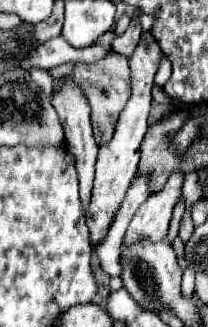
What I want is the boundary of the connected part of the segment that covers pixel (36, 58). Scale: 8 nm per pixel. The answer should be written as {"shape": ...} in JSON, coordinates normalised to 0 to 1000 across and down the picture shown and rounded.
{"shape":[[[250,116],[212,135],[192,135],[144,171],[135,183],[106,196],[125,214],[144,214],[144,202],[173,202],[173,208],[221,208],[221,214],[250,214],[250,208],[279,208],[298,196],[356,196],[356,202],[385,202],[385,196],[442,196],[442,190],[471,190],[490,177],[510,177],[519,165],[538,165],[548,153],[538,147],[510,147],[510,141],[433,141],[423,153],[365,153],[346,141],[327,141],[327,128],[308,128],[308,116]]]}

